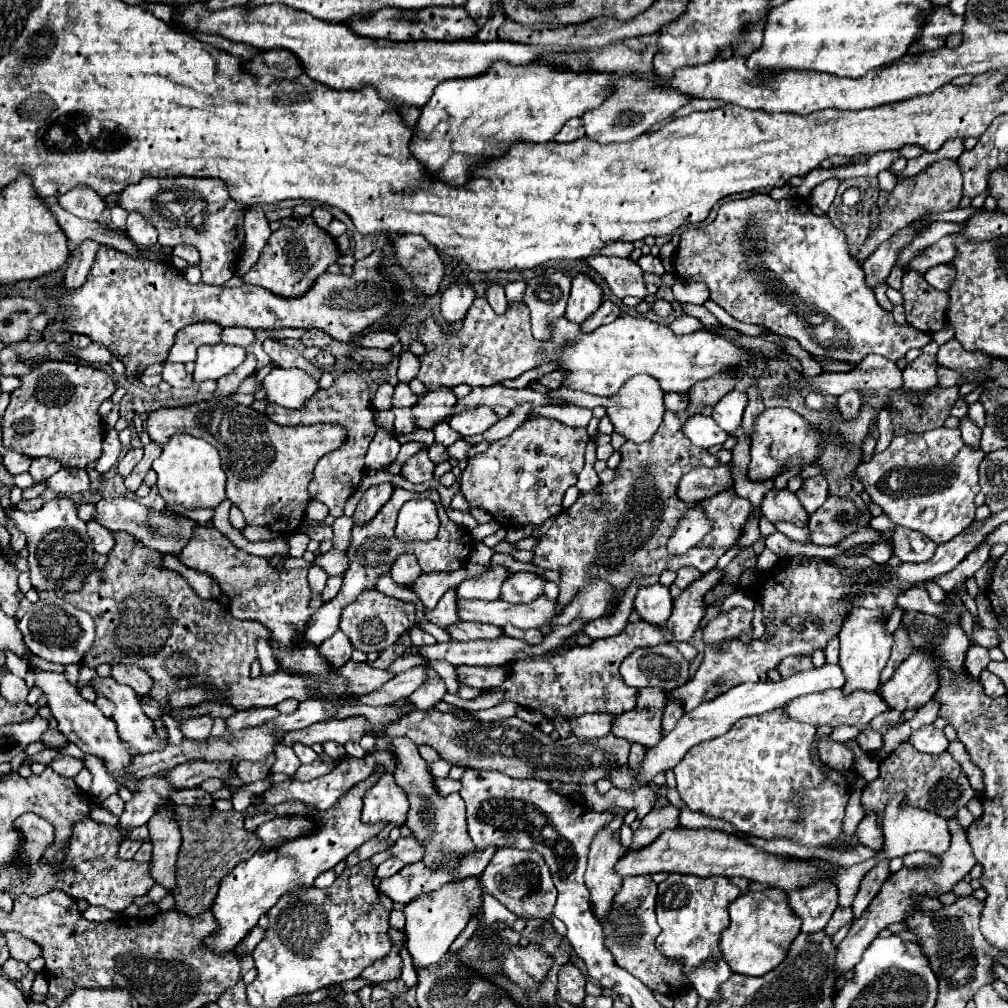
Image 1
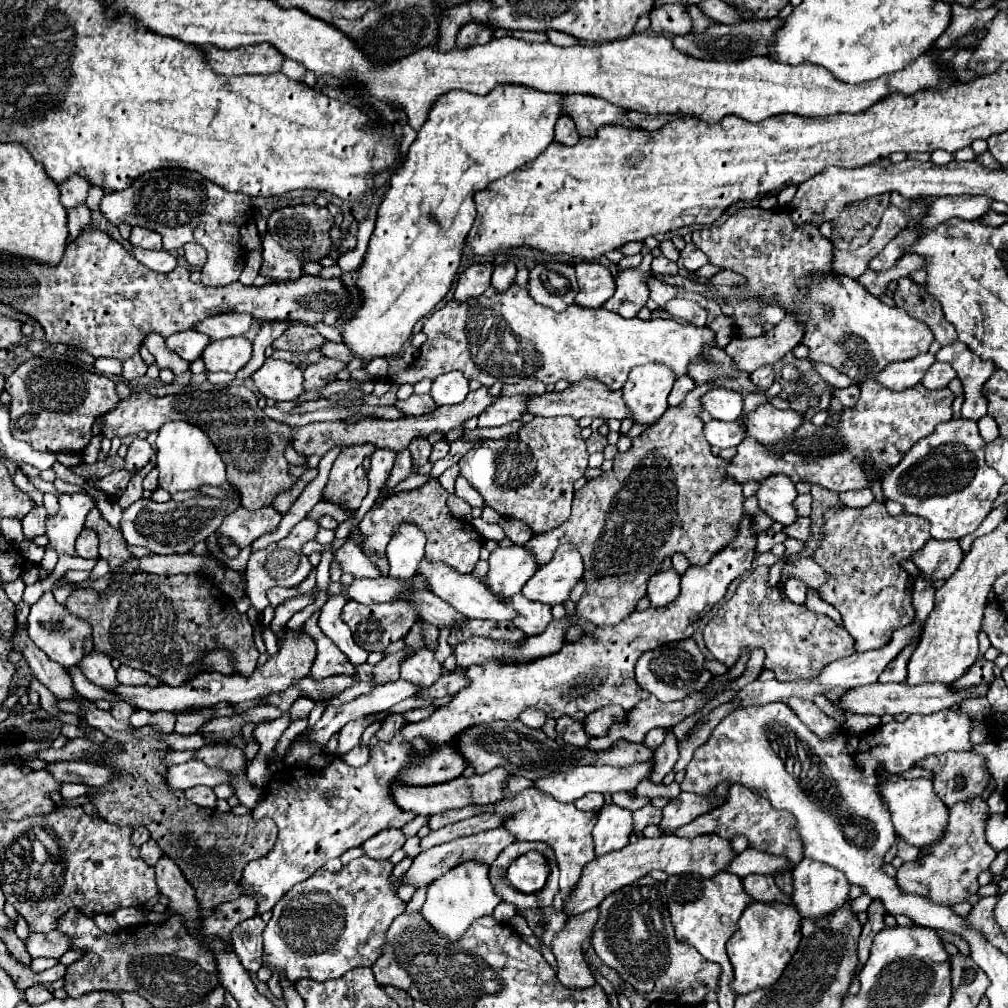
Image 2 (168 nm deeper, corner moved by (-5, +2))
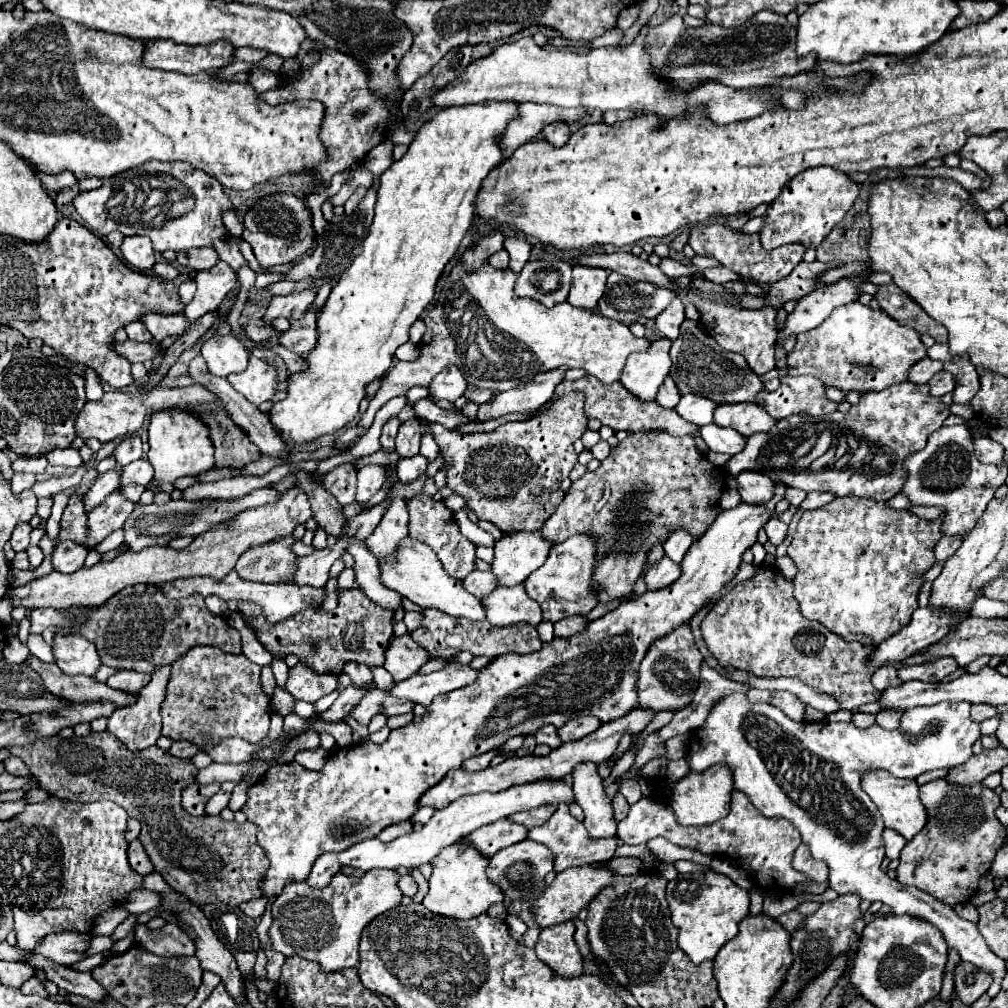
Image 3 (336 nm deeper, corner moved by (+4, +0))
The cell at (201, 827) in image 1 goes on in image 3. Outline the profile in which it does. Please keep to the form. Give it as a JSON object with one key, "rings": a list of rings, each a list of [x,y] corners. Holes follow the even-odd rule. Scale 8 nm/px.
{"rings":[[[92,732],[88,736],[50,736],[40,738],[28,746],[12,746],[6,748],[10,754],[22,758],[22,762],[30,768],[32,776],[46,788],[52,796],[72,800],[72,802],[96,802],[110,800],[122,806],[130,816],[138,818],[142,824],[140,842],[154,864],[154,870],[162,874],[162,878],[180,894],[184,894],[196,906],[204,906],[210,902],[222,902],[228,906],[240,906],[252,898],[264,896],[260,882],[264,882],[266,870],[270,866],[266,854],[260,850],[256,842],[256,826],[252,822],[226,822],[222,816],[190,816],[180,806],[180,792],[184,784],[192,784],[196,780],[198,768],[190,760],[172,758],[166,750],[158,746],[150,746],[138,752],[124,750],[122,742],[116,742],[116,736],[106,732]]]}

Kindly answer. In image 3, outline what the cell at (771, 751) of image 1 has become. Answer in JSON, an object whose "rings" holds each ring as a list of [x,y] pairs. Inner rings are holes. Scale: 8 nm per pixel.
{"rings":[[[732,692],[724,698],[720,698],[712,710],[708,712],[706,722],[690,736],[688,740],[688,764],[692,772],[702,772],[718,762],[724,762],[734,772],[734,786],[736,790],[742,790],[748,794],[752,804],[764,814],[764,816],[782,816],[790,820],[802,834],[802,842],[810,846],[810,852],[814,858],[826,860],[830,868],[830,884],[836,886],[838,894],[852,894],[858,892],[864,900],[870,902],[884,902],[892,908],[894,914],[912,914],[918,918],[924,918],[938,926],[938,930],[944,934],[944,940],[950,948],[956,948],[962,956],[962,960],[972,962],[974,966],[988,970],[994,976],[992,986],[988,988],[990,998],[1000,992],[1000,982],[1004,978],[1004,960],[992,954],[988,950],[988,944],[984,942],[982,934],[978,932],[976,924],[962,920],[952,906],[932,898],[930,894],[914,888],[914,886],[902,886],[900,882],[888,878],[886,872],[882,872],[880,864],[884,860],[884,848],[880,834],[884,830],[884,822],[880,818],[878,808],[872,804],[868,794],[860,788],[860,774],[864,770],[888,770],[896,778],[918,778],[920,774],[934,770],[934,768],[954,768],[972,756],[974,742],[980,740],[980,726],[968,718],[970,704],[968,702],[938,702],[932,706],[916,706],[904,712],[902,724],[898,730],[884,730],[878,724],[870,728],[856,728],[850,722],[796,722],[790,720],[780,708],[770,704],[754,704],[748,700],[746,694]],[[926,728],[932,728],[932,734],[924,734]]]}

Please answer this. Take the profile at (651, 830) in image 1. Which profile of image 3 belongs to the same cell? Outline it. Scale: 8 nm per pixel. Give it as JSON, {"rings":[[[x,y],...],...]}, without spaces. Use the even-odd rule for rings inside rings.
{"rings":[[[716,764],[706,768],[704,772],[690,772],[682,780],[678,780],[672,788],[672,808],[680,824],[712,824],[722,820],[730,812],[730,800],[734,792],[732,770],[726,764]]]}

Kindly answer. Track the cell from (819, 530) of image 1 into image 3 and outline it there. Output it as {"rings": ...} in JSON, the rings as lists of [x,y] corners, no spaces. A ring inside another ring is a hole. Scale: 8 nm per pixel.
{"rings":[[[772,518],[772,520],[768,520],[768,524],[764,526],[764,530],[766,530],[766,534],[768,534],[768,540],[770,540],[774,546],[778,546],[778,544],[786,538],[788,526],[786,526],[784,522],[780,522],[778,518]]]}

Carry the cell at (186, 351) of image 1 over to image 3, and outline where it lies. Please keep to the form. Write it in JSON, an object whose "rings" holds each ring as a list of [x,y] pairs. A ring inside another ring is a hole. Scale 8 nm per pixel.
{"rings":[[[126,340],[126,342],[122,342],[122,344],[118,344],[118,342],[114,342],[112,344],[112,350],[118,354],[118,356],[122,356],[122,358],[126,358],[128,362],[144,362],[144,360],[154,360],[156,358],[156,354],[158,354],[158,350],[160,350],[160,346],[152,346],[150,342],[148,344],[136,344],[136,342],[132,342],[132,340]]]}

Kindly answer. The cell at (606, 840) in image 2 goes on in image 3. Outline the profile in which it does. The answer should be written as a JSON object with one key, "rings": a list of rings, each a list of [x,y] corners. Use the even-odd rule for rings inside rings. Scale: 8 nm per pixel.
{"rings":[[[580,762],[574,766],[574,802],[584,812],[584,826],[592,838],[616,836],[616,820],[612,816],[612,804],[602,788],[596,762]]]}

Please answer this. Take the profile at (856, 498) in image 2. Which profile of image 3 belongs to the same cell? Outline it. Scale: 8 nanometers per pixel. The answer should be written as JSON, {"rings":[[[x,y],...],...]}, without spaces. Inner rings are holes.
{"rings":[[[810,492],[810,494],[804,498],[804,502],[800,504],[800,508],[802,508],[802,510],[820,508],[820,506],[832,502],[834,498],[836,498],[836,496],[834,496],[834,494],[828,494],[828,492]]]}

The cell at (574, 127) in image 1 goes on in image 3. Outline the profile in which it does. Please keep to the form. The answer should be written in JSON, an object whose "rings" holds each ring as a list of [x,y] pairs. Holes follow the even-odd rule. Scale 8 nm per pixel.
{"rings":[[[552,122],[552,124],[544,126],[542,134],[554,146],[564,146],[568,142],[568,138],[570,138],[570,130],[568,130],[568,126],[564,122]]]}

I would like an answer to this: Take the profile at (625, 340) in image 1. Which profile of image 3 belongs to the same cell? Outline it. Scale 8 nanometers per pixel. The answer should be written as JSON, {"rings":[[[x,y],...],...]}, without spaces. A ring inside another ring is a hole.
{"rings":[[[458,262],[448,274],[434,308],[424,318],[428,330],[420,342],[420,358],[390,368],[388,376],[382,378],[380,390],[370,400],[368,410],[362,414],[360,424],[344,430],[338,442],[354,444],[356,438],[370,428],[378,408],[390,398],[406,394],[412,386],[430,386],[432,378],[450,364],[456,364],[470,384],[488,388],[494,394],[560,366],[584,368],[590,376],[610,384],[620,378],[628,354],[650,346],[650,340],[636,338],[624,324],[596,312],[574,308],[568,302],[546,308],[532,298],[520,298],[514,294],[514,280],[516,274],[510,268],[494,268],[484,262],[476,270],[466,270]]]}

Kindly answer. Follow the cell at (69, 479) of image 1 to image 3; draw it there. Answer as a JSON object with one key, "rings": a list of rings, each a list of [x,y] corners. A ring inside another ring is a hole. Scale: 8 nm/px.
{"rings":[[[144,458],[122,468],[122,484],[142,484],[142,486],[146,486],[152,478],[154,478],[154,468]]]}

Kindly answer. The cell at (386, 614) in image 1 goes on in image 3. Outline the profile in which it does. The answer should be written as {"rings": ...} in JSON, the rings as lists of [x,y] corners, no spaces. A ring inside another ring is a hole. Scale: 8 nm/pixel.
{"rings":[[[340,588],[338,606],[334,610],[308,606],[292,618],[280,620],[276,624],[264,618],[264,612],[256,602],[238,602],[238,612],[244,616],[246,624],[252,626],[258,642],[270,654],[276,658],[294,654],[304,666],[318,674],[342,674],[346,662],[358,662],[370,668],[384,666],[384,650],[388,648],[388,638],[392,638],[394,626],[394,612],[372,602],[362,590],[356,588]]]}

